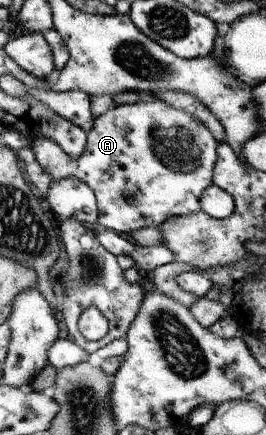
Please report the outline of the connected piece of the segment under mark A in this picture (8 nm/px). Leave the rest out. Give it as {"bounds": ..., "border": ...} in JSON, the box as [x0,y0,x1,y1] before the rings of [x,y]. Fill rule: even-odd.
{"bounds":[32,96,219,237],"border":[[[150,96],[136,104],[115,105],[108,112],[96,117],[94,128],[87,132],[87,143],[82,156],[70,158],[50,138],[40,138],[32,144],[35,160],[48,172],[51,180],[75,178],[82,180],[94,191],[97,223],[108,230],[128,237],[134,230],[160,226],[174,216],[186,217],[201,210],[201,196],[213,184],[214,166],[219,142],[205,124],[182,109],[172,108],[166,101]]]}

